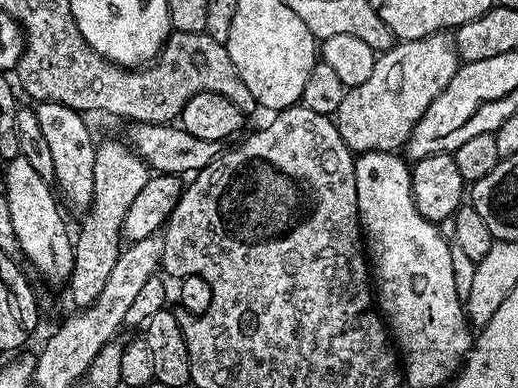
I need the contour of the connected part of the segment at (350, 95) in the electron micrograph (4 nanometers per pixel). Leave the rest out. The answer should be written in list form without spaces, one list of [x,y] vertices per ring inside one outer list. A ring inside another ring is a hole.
[[[444,32],[414,41],[398,40],[378,56],[375,71],[371,71],[366,81],[359,83],[359,87],[345,90],[343,103],[339,103],[335,114],[343,143],[357,155],[400,150],[408,141],[415,123],[419,123],[423,111],[427,111],[447,83],[451,83],[458,68],[459,58],[453,38]]]

